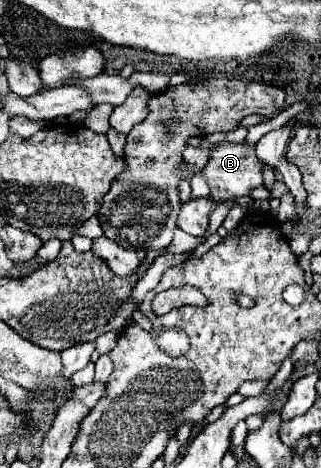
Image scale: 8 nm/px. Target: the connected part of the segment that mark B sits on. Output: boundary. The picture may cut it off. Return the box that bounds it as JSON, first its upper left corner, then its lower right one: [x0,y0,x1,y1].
[203,143,263,199]

